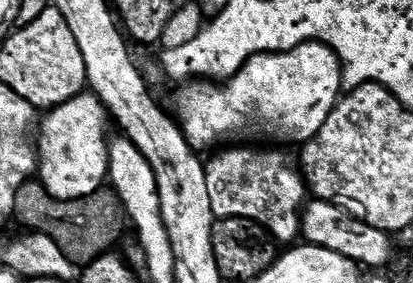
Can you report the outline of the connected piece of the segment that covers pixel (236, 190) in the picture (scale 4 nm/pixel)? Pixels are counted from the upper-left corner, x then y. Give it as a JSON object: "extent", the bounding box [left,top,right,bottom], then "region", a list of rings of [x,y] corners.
{"extent":[206,149,308,244],"region":[[[232,149],[206,164],[208,199],[211,200],[215,218],[244,218],[262,225],[279,244],[295,242],[301,234],[301,211],[308,197],[308,187],[301,172],[291,167],[285,155],[278,151],[258,151],[256,149]]]}

